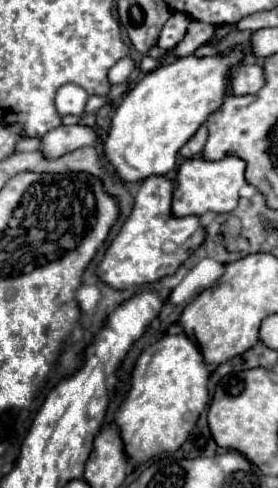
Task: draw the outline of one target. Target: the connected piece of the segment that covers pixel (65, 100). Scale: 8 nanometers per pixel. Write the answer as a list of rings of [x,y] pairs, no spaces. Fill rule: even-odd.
[[[68,83],[68,85],[62,85],[58,89],[58,111],[60,111],[60,115],[82,113],[86,107],[86,101],[88,101],[88,93],[78,85]]]

